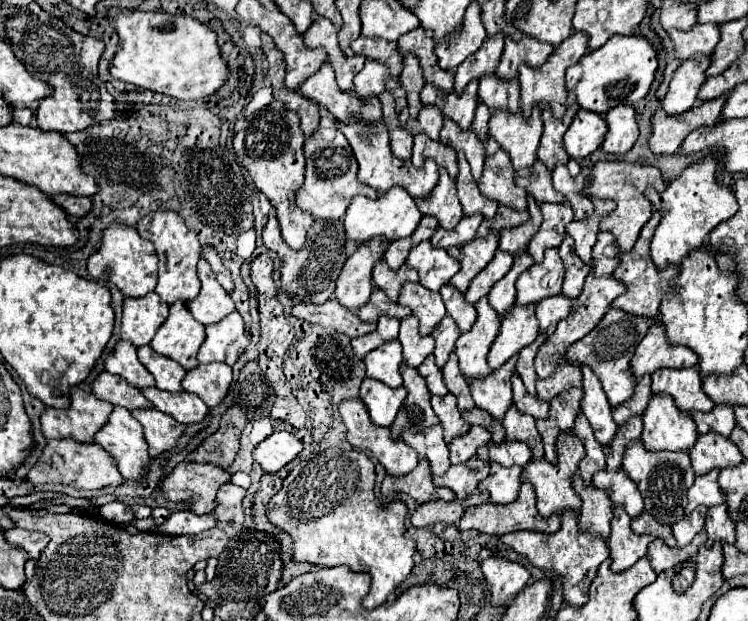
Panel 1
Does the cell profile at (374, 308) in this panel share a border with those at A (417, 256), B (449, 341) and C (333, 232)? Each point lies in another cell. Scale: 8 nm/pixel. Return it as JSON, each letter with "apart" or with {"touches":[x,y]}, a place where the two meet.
{"A":"apart","B":"apart","C":"apart"}

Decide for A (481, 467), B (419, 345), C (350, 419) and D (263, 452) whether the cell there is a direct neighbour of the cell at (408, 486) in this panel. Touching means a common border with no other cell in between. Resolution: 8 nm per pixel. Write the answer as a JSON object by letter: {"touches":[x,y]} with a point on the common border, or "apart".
{"A":{"touches":[444,486]},"B":"apart","C":{"touches":[406,474]},"D":"apart"}

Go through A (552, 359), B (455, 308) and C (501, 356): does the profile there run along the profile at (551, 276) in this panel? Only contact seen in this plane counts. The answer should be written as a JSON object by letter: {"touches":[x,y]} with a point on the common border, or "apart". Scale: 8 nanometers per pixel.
{"A":"apart","B":"apart","C":{"touches":[525,305]}}

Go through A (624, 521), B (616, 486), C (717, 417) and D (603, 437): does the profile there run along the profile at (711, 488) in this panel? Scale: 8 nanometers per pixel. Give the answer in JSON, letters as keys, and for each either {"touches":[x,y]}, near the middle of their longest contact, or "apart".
{"A":"apart","B":"apart","C":"apart","D":"apart"}

